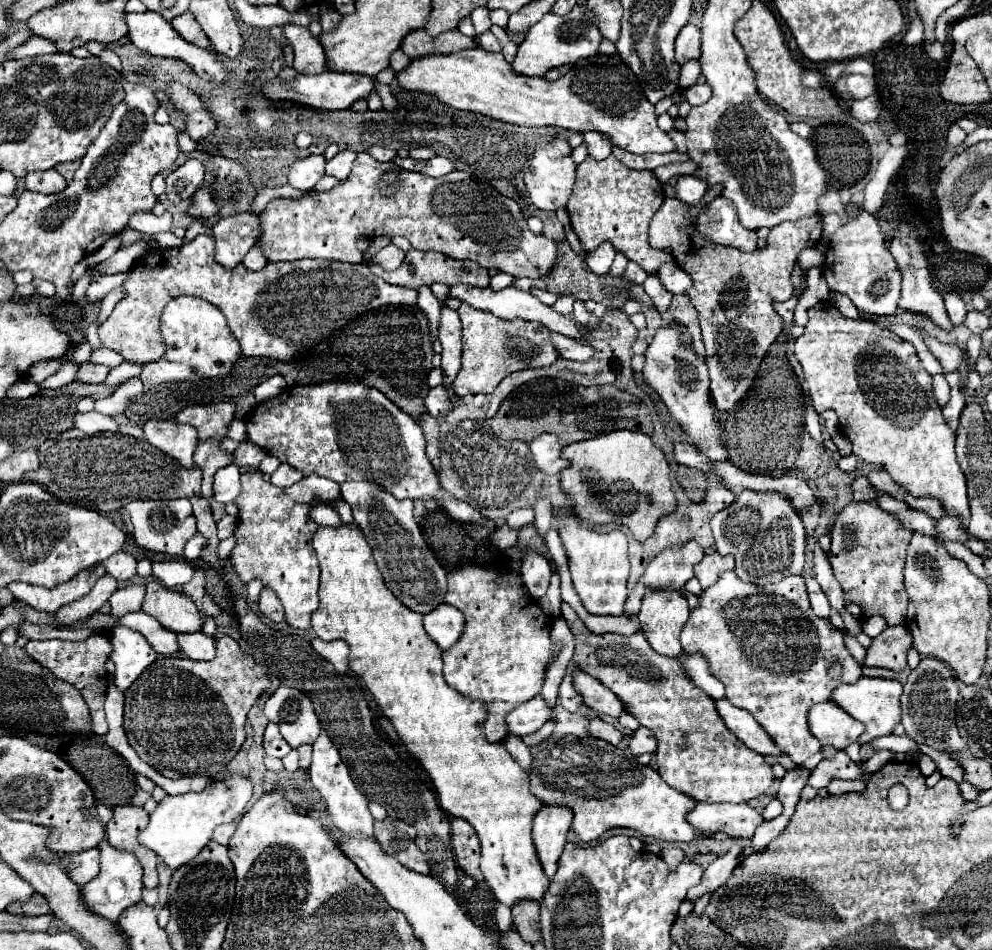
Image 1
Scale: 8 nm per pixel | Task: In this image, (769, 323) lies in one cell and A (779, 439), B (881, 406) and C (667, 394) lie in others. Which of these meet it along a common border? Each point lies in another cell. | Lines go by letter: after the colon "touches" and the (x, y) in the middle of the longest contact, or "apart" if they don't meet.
A: touches (749, 389)
B: apart
C: touches (710, 383)

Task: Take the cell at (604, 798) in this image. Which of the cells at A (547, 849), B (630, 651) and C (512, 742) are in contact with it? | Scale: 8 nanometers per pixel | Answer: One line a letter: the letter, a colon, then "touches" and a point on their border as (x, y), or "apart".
A: touches (563, 805)
B: touches (673, 787)
C: touches (531, 760)

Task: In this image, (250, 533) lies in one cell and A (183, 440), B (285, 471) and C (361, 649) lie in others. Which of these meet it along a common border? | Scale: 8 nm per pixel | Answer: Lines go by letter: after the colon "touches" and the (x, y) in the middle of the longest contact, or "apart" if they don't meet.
A: apart
B: touches (285, 487)
C: touches (319, 574)

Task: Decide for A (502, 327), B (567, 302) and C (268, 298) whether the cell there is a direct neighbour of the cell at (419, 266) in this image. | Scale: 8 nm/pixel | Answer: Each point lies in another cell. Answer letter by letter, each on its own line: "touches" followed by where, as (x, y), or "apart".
A: apart
B: apart
C: touches (387, 281)

